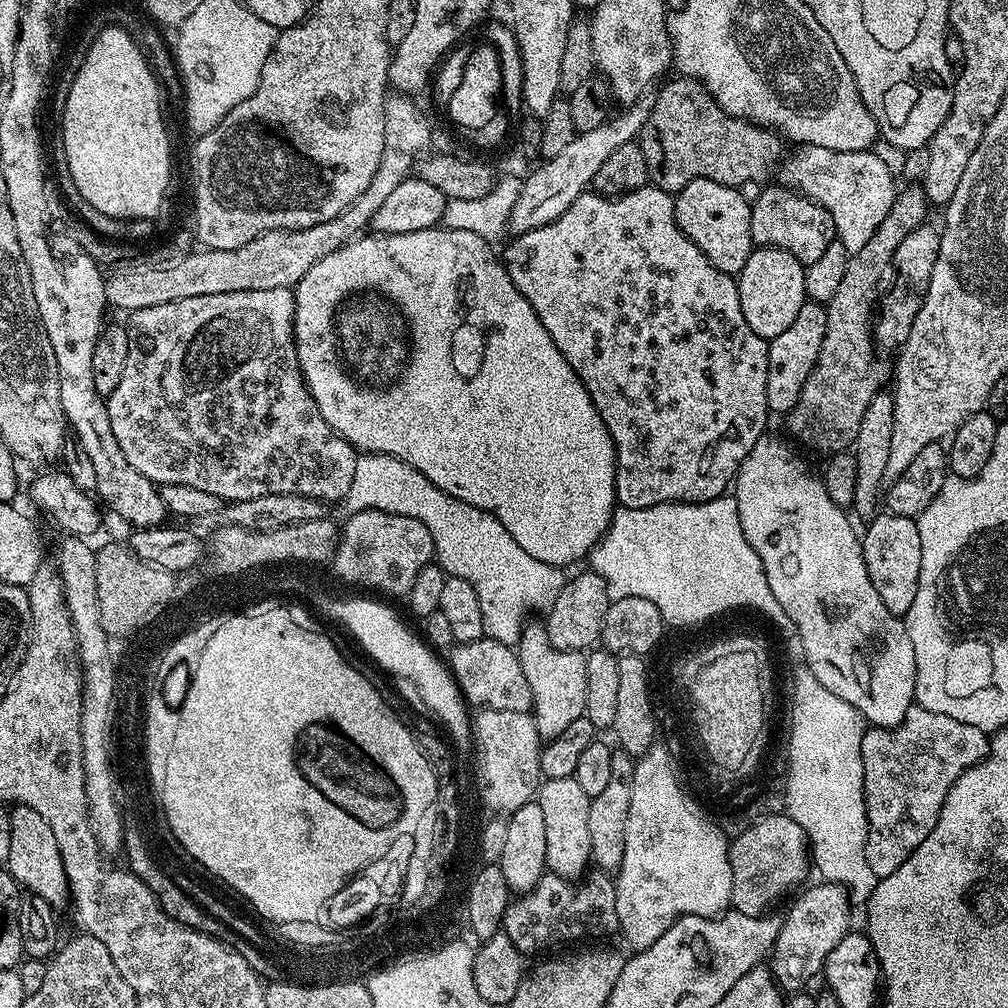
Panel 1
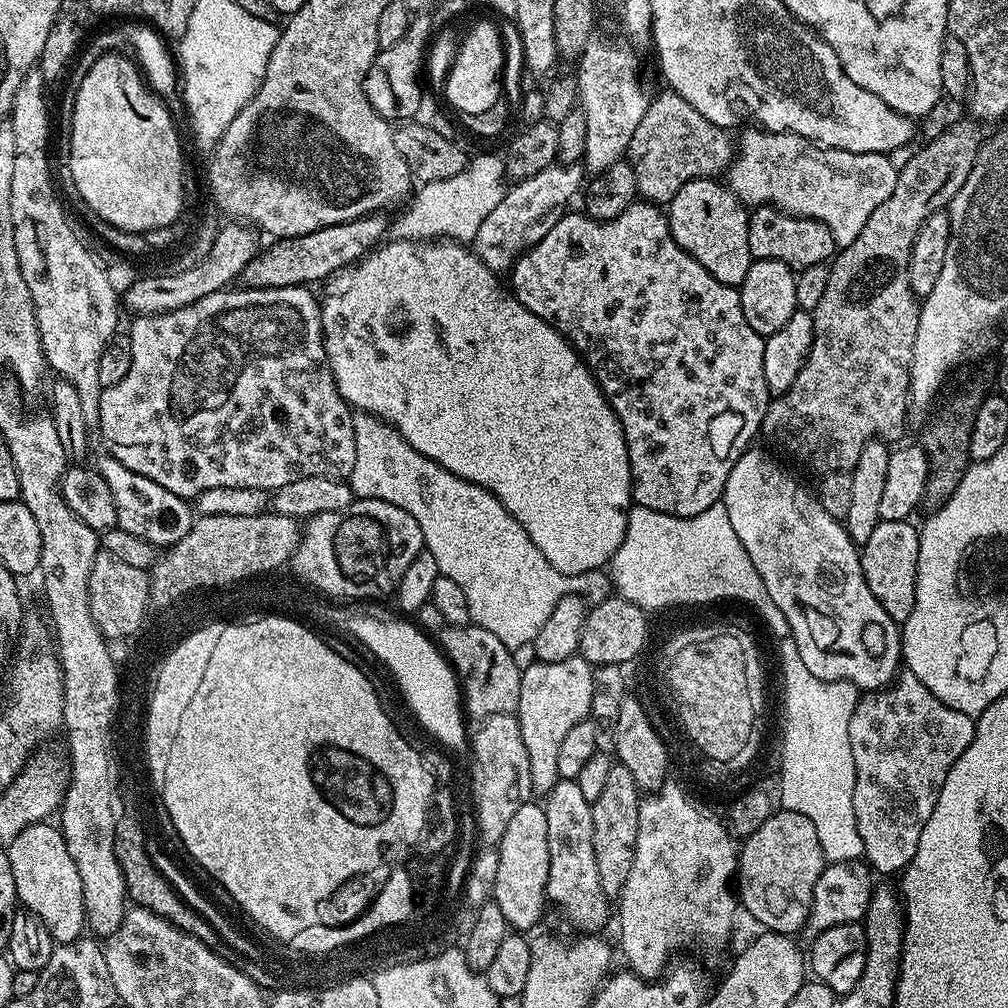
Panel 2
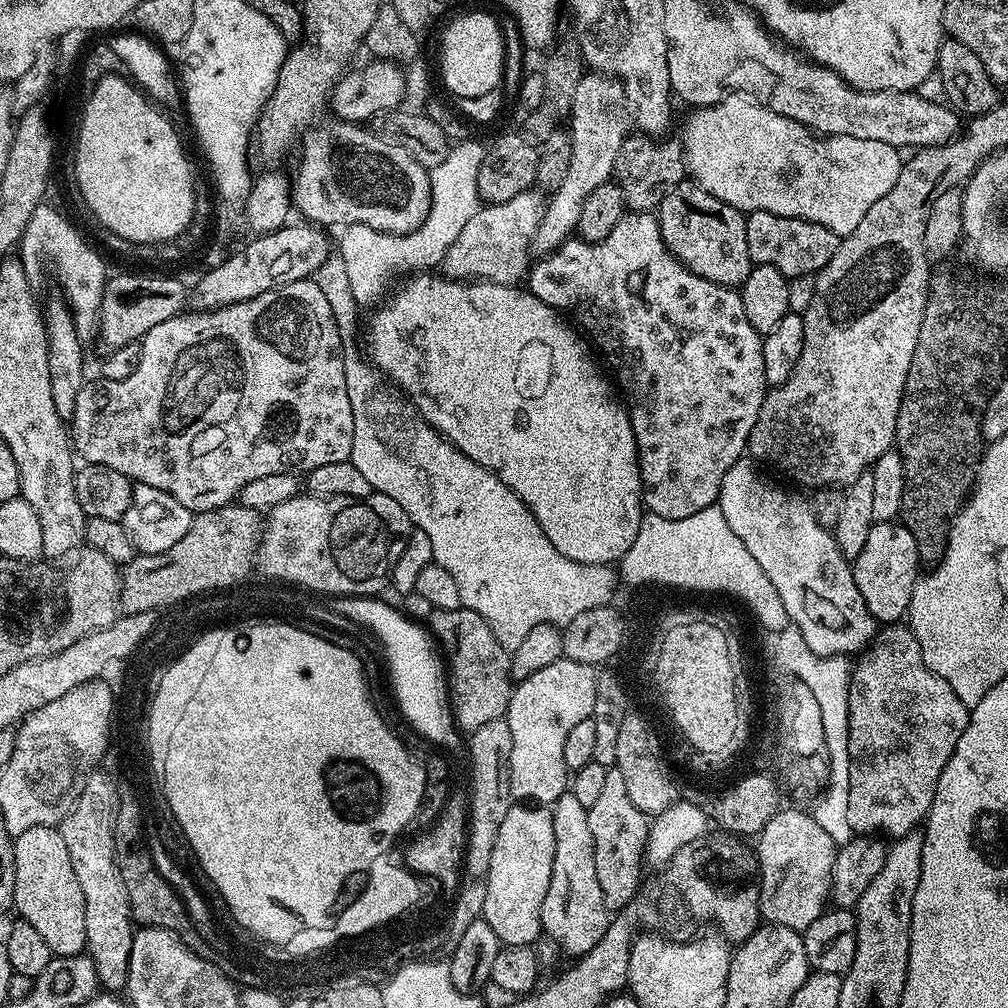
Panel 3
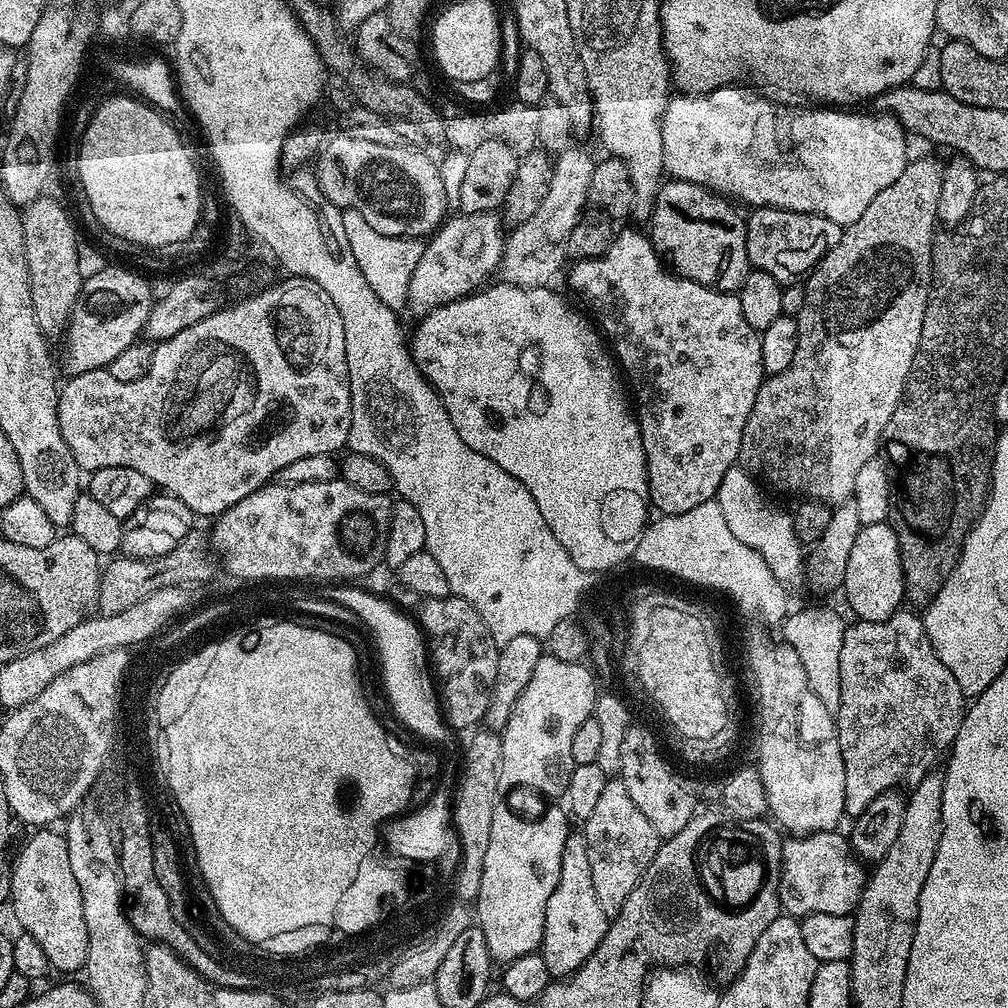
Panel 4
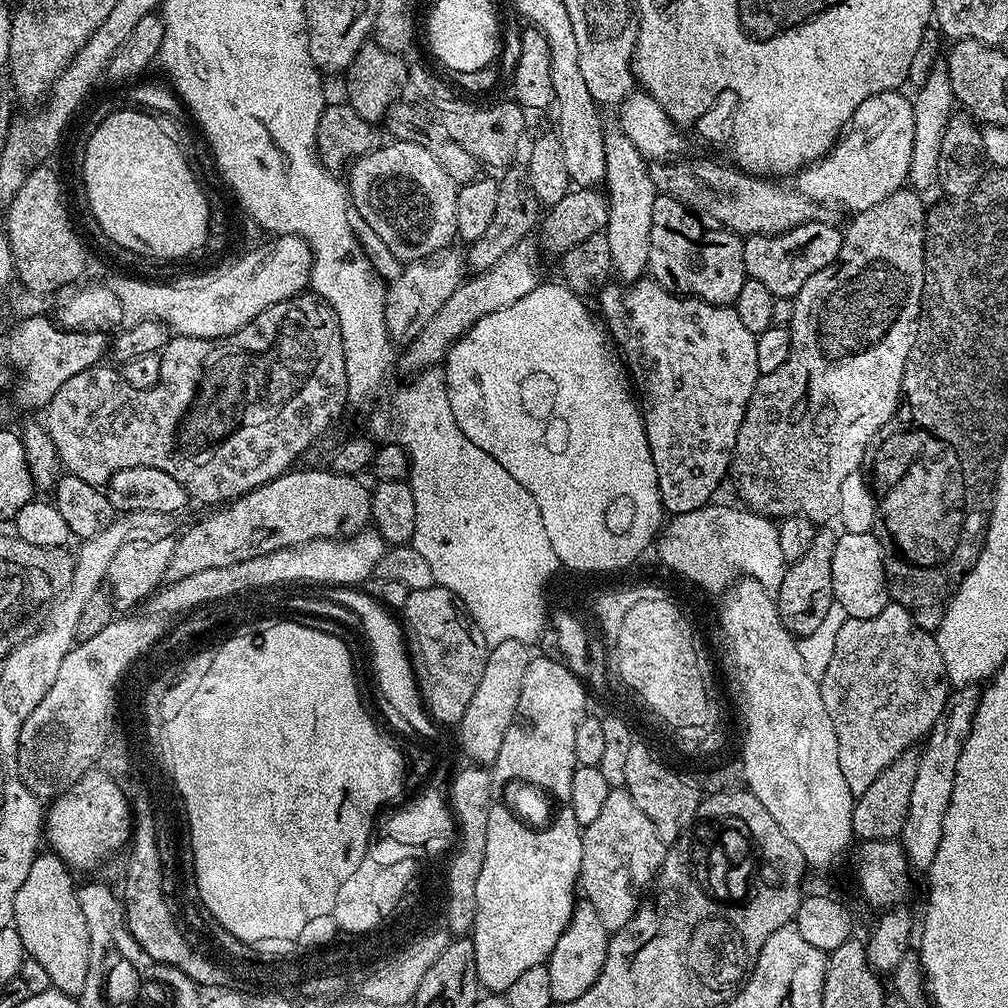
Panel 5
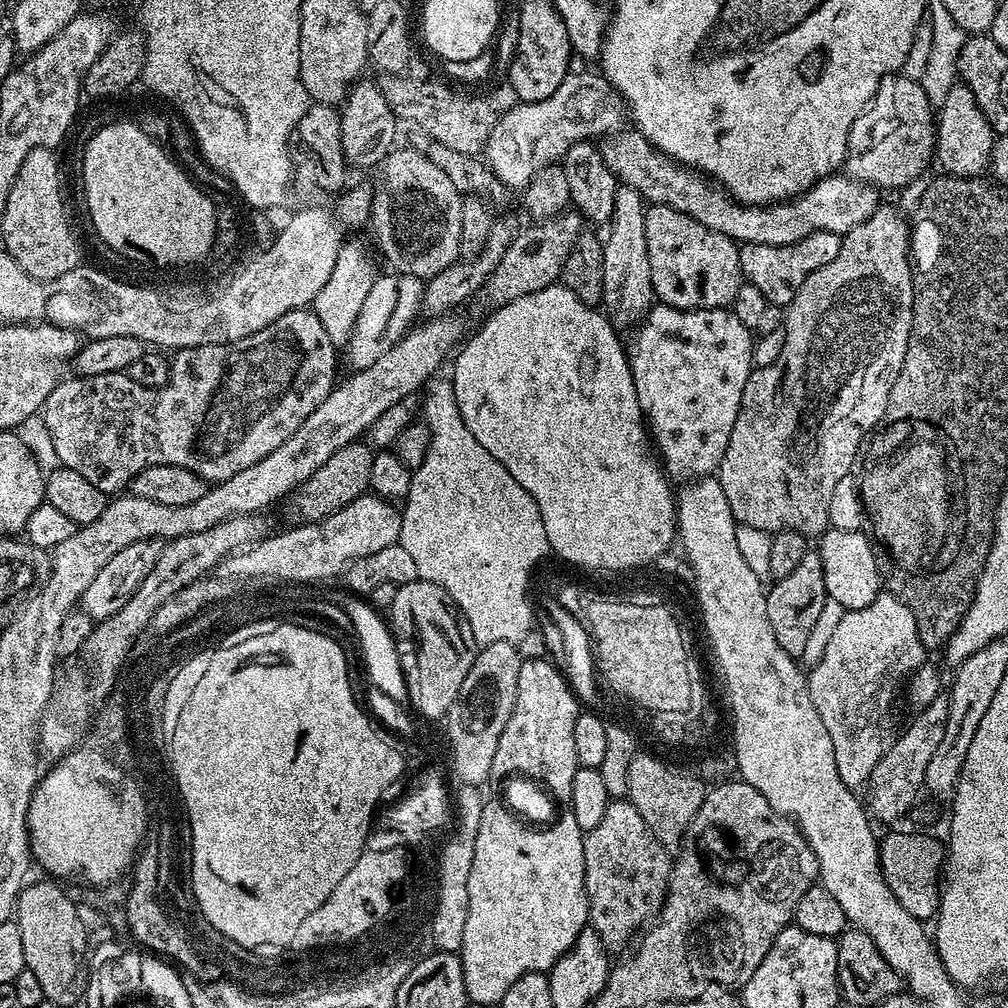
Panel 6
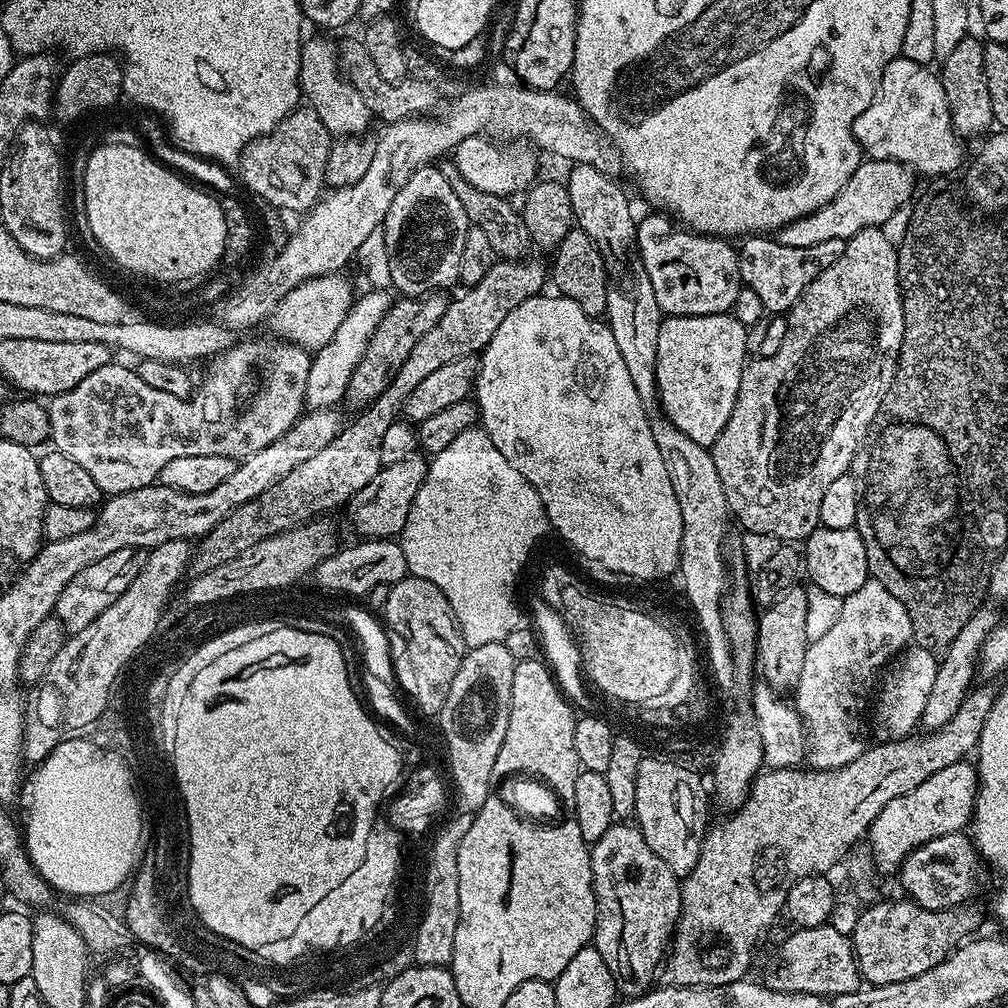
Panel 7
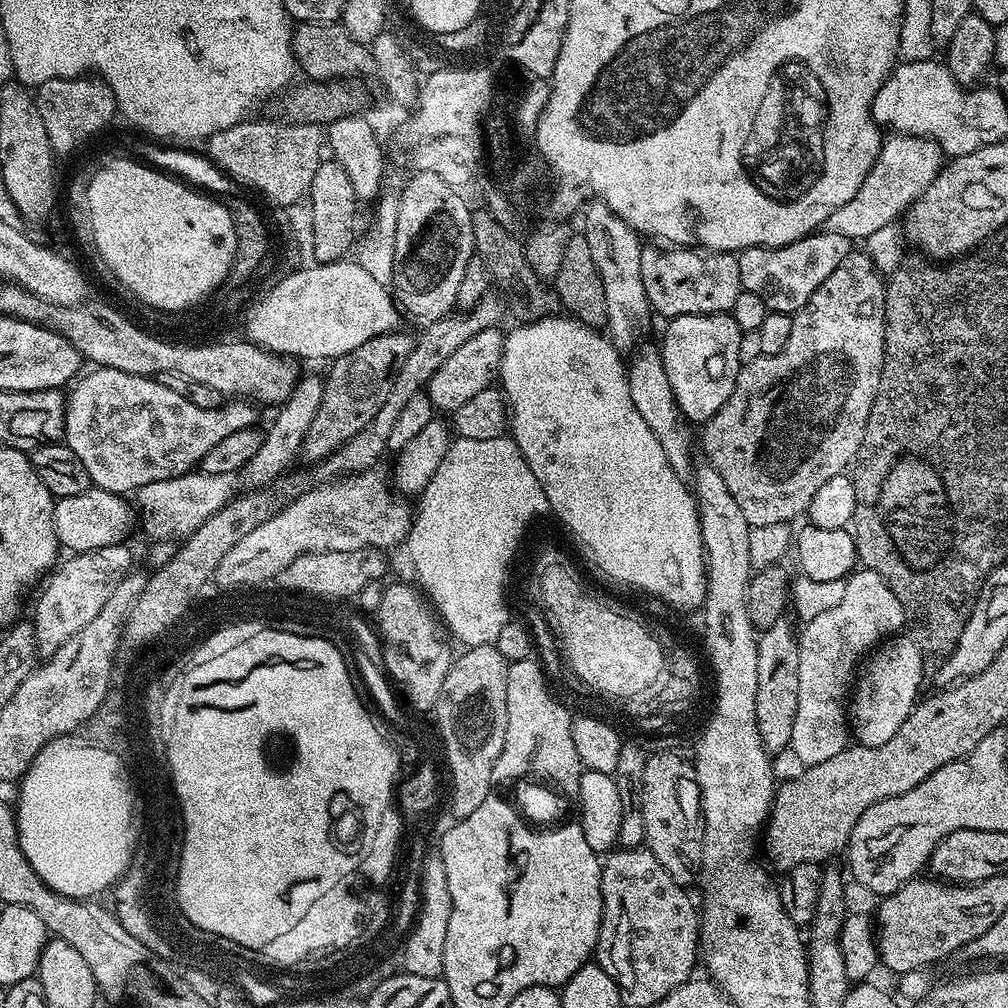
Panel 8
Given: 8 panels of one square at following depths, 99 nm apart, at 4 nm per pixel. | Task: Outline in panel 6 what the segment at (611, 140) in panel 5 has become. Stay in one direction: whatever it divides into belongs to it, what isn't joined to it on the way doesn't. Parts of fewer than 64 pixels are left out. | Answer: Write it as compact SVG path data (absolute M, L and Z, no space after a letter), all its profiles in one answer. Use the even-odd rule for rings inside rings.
M617 187L614 194L614 214L607 225L608 237L603 237L602 301L603 311L617 329L639 325L654 303L650 278L650 254L646 250L646 202L638 190Z

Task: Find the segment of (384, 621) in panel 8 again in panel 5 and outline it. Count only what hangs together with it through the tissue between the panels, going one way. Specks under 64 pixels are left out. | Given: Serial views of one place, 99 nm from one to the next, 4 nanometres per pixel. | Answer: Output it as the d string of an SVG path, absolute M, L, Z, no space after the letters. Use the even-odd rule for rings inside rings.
M439 586L410 592L402 616L404 643L426 712L437 725L459 725L462 714L466 714L466 706L470 706L470 698L474 698L478 678L482 678L482 666L486 666L490 645L482 638L482 630L478 630L461 600L450 590Z

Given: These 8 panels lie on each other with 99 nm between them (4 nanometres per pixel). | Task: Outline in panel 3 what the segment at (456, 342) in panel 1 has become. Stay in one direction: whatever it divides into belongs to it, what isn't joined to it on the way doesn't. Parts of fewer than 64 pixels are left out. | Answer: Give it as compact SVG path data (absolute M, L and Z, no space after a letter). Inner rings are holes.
M412 274L403 281L403 284L404 288L397 287L387 297L386 302L381 303L373 311L377 312L373 314L372 321L368 324L371 363L400 389L427 424L431 424L441 436L445 436L459 452L466 454L466 458L474 458L478 466L489 468L497 478L506 482L506 486L510 486L510 490L514 490L514 494L518 494L518 498L522 498L522 502L531 510L534 518L538 518L538 526L542 526L546 538L554 542L554 550L558 550L558 554L579 564L612 566L623 560L626 550L634 546L634 538L638 538L642 519L644 487L640 481L640 459L634 442L634 430L630 426L628 409L618 399L613 385L611 383L608 385L604 381L599 366L592 361L592 356L588 353L589 345L582 339L581 333L561 313L555 308L546 306L546 302L538 299L533 292L521 290L516 286L465 282L445 278L440 274Z

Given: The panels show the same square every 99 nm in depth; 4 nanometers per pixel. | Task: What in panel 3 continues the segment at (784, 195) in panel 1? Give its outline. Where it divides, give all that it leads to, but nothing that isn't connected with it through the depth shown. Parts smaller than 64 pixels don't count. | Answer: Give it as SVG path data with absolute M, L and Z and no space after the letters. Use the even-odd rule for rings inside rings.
M750 212L746 216L746 246L753 265L769 264L789 278L819 272L826 262L830 262L840 241L841 237L836 236L834 230L826 230L826 226L818 226L818 222L769 212Z

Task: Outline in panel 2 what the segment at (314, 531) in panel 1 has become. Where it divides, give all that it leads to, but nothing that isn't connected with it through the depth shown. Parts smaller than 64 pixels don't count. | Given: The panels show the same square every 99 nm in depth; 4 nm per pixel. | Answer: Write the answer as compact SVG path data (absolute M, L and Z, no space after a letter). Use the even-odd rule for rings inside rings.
M271 510L259 512L256 516L197 515L186 538L182 538L183 544L176 544L176 552L168 555L163 564L150 569L153 577L152 592L159 604L166 604L177 593L185 592L193 585L228 581L261 567L283 569L283 564L285 567L296 553L301 535L302 528L297 521Z

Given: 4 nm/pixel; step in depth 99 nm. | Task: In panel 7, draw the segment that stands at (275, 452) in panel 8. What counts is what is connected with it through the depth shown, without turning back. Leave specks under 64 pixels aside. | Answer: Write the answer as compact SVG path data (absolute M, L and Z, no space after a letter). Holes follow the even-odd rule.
M368 290L364 297L357 299L349 310L342 326L326 342L326 346L315 349L312 356L312 365L310 366L310 375L306 378L306 398L305 405L309 409L333 408L339 405L345 399L347 394L347 383L350 382L350 376L355 367L358 366L367 353L368 340L379 328L383 316L393 304L393 297L388 297L389 293L384 290Z

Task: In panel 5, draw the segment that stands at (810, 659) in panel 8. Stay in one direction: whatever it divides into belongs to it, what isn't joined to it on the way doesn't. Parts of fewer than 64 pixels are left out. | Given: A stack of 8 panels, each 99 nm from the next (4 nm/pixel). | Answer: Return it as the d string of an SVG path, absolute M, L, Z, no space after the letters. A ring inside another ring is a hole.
M889 602L882 614L874 614L874 618L849 618L842 622L830 666L826 666L826 674L822 674L819 682L822 703L826 705L826 714L830 714L830 723L834 725L834 734L838 737L838 763L853 797L861 796L870 782L874 782L874 778L878 778L878 774L894 762L894 758L927 737L932 727L939 724L950 695L935 635L918 627L907 610L895 602Z

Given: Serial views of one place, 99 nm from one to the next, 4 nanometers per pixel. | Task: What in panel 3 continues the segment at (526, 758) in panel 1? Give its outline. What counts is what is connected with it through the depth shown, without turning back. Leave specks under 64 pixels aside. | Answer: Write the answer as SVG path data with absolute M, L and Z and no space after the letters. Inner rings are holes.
M507 719L486 722L486 726L478 726L476 732L471 733L468 744L468 756L472 759L472 786L470 785L470 799L468 801L467 816L467 847L464 849L463 871L472 878L487 877L490 870L490 858L494 854L494 842L498 838L498 826L502 826L502 818L506 818L506 810L510 807L510 793L508 790L507 762L510 758L512 742L510 740L510 726Z

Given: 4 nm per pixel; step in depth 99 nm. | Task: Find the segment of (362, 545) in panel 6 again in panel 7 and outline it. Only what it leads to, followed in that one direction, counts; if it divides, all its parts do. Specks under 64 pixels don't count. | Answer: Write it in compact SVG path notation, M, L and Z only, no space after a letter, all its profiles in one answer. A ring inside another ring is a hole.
M414 451L402 462L385 464L354 494L346 505L348 520L360 538L396 538L406 526L406 518L410 514L410 506L414 506L414 498L422 486L428 473L429 461L419 451Z

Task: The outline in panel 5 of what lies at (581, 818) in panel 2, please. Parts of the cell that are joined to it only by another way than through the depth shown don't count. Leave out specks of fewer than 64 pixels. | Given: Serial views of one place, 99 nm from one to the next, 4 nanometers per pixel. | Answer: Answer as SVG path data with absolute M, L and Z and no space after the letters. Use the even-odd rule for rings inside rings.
M581 899L572 909L572 917L562 930L560 937L554 942L554 950L548 956L547 966L550 970L550 994L557 1005L562 1002L574 1002L574 998L582 998L594 982L598 982L598 974L602 974L602 962L606 962L606 950L610 933L590 902Z

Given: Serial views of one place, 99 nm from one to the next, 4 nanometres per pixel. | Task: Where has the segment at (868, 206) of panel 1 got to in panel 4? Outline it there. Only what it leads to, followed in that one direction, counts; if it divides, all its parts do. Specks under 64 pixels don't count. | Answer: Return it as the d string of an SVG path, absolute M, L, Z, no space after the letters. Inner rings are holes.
M740 86L715 88L713 92L703 94L676 94L669 99L666 110L662 114L662 154L665 173L671 179L703 184L705 188L711 188L713 192L725 198L737 196L742 203L752 208L781 208L806 214L818 214L822 218L830 218L830 222L847 226L858 218L862 218L866 206L870 206L870 202L874 202L874 198L878 198L878 194L882 194L882 190L886 190L886 186L890 186L890 182L894 182L894 178L898 178L898 174L902 174L902 170L908 164L904 141L906 133L892 116L887 114L863 116L860 110L837 110L832 106L816 110L820 112L791 112L790 109L784 108L788 106L781 106L771 99L768 101L758 96L751 96L750 93L736 87Z

